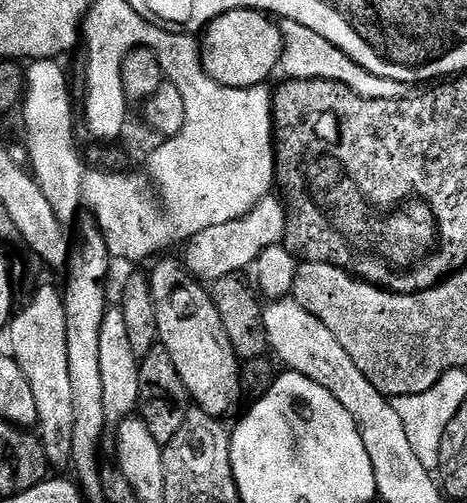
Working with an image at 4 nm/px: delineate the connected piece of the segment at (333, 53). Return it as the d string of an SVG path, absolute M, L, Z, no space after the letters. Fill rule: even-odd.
M282 20L279 23L280 37L283 38L283 52L279 57L278 70L289 79L324 79L337 81L363 99L405 99L412 94L412 84L393 81L385 77L377 77L369 73L357 61L353 61L337 45L325 41L321 33L313 33L313 29L305 29L305 25L297 25L297 21Z

